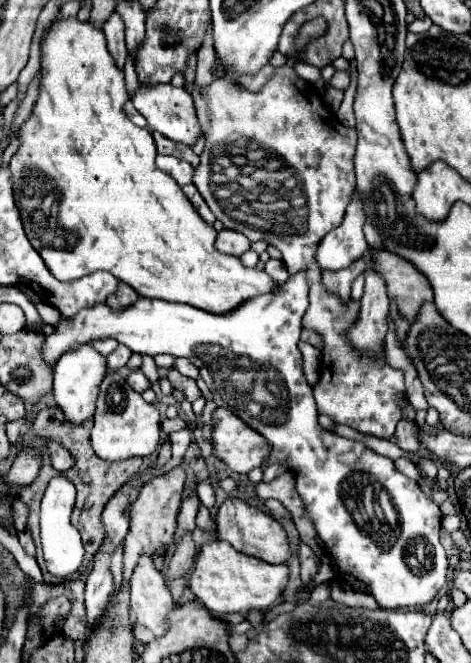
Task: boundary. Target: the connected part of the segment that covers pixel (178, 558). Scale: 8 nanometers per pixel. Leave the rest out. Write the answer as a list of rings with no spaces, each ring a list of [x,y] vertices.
[[[186,534],[168,564],[168,572],[164,574],[166,584],[170,584],[172,580],[176,580],[180,576],[186,576],[194,564],[194,556],[196,556],[196,544],[192,542],[192,536]]]

